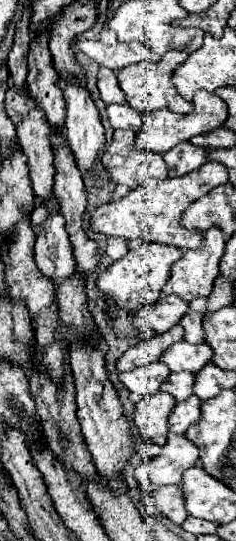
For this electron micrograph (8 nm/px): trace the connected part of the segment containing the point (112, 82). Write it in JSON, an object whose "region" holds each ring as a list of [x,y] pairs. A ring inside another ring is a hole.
{"region":[[[101,67],[101,69],[99,69],[97,87],[99,87],[99,91],[101,91],[103,103],[107,103],[107,105],[109,105],[109,103],[125,103],[123,91],[119,91],[115,73],[111,73],[111,69],[107,69],[107,67]]]}

